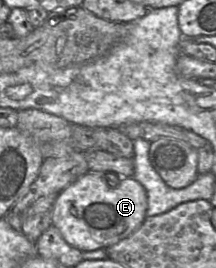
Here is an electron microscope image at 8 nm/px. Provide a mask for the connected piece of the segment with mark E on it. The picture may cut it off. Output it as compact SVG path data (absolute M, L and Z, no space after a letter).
M89 171L58 193L52 212L52 225L69 245L81 251L106 249L130 236L147 218L148 202L144 187L132 177L114 174L119 178L117 186L110 186L105 174Z

